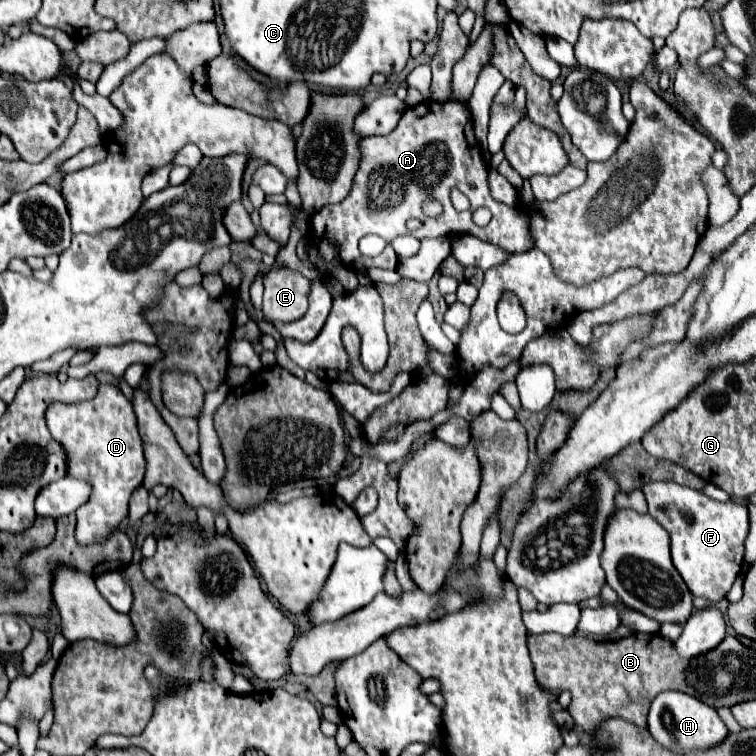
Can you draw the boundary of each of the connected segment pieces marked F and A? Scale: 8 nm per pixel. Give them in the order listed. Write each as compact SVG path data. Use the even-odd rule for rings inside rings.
M648 482L642 486L642 492L646 494L648 514L670 534L672 564L684 578L692 596L706 598L710 604L726 598L744 558L748 508L736 502L710 500L700 490L676 482ZM684 512L694 518L692 524L684 520Z
M422 102L414 108L408 108L390 134L364 138L360 144L360 152L362 160L354 176L350 196L340 204L324 206L314 216L310 238L324 260L346 264L354 270L372 266L394 270L398 260L390 242L400 234L410 234L410 230L406 228L406 222L410 218L416 218L424 224L444 224L444 230L440 226L440 230L428 232L430 236L472 234L480 240L496 244L508 254L518 254L534 248L528 216L524 216L524 210L510 208L490 196L488 168L482 160L482 150L474 136L472 112L466 102ZM470 184L474 184L474 190L470 188ZM452 188L458 188L462 194L468 196L468 212L454 210L454 206L450 204ZM428 198L436 198L442 202L444 214L440 218L426 218L422 214L420 206ZM480 206L486 206L492 212L492 220L484 228L478 228L472 222L472 212ZM366 234L376 234L388 244L376 258L366 258L358 250L358 240Z

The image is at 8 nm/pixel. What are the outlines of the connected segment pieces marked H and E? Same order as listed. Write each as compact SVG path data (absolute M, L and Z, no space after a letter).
M676 690L660 692L652 700L652 706L648 712L648 730L664 748L672 752L690 752L694 748L710 748L720 744L728 736L728 728L724 726L724 722L720 720L714 708L700 702L698 698L692 698Z
M286 268L264 278L264 316L268 322L294 322L308 310L310 280Z

